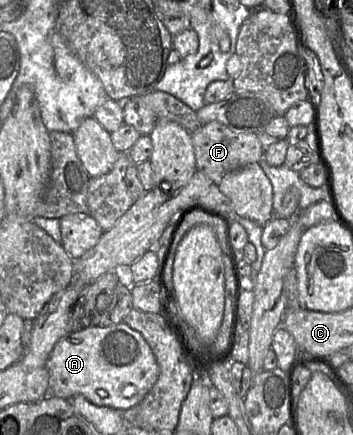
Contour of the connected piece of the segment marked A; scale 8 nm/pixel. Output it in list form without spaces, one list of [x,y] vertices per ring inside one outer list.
[[[125,323],[106,327],[91,327],[72,332],[54,346],[46,363],[49,371],[49,391],[54,397],[69,399],[81,395],[92,404],[121,412],[139,404],[153,387],[159,376],[155,356],[142,335]]]

